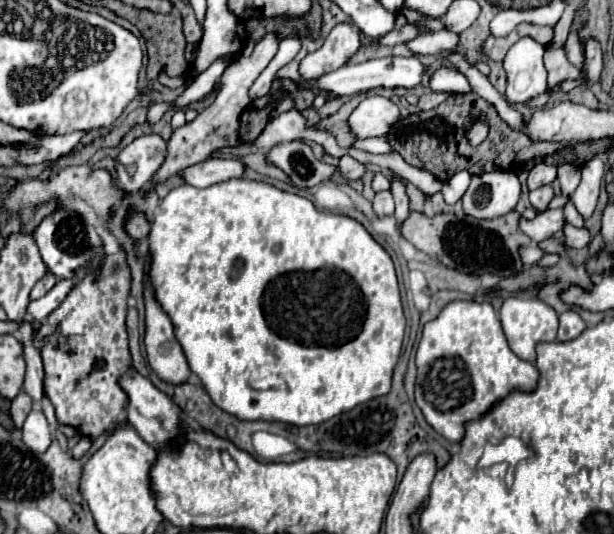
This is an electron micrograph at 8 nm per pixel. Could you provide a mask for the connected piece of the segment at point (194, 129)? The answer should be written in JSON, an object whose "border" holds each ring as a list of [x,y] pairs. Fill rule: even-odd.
{"border":[[[266,34],[254,48],[254,54],[250,58],[246,56],[240,56],[238,60],[234,60],[226,72],[222,74],[220,78],[220,84],[222,88],[218,90],[218,96],[216,100],[206,108],[202,110],[196,120],[180,126],[180,128],[174,128],[170,140],[168,140],[168,156],[162,164],[162,168],[156,172],[156,176],[150,180],[150,184],[156,184],[156,182],[162,182],[166,180],[168,176],[172,174],[178,174],[182,168],[188,168],[192,164],[198,164],[206,158],[210,158],[216,150],[220,148],[236,148],[236,146],[242,146],[242,140],[238,136],[238,128],[240,128],[240,114],[244,112],[244,108],[248,106],[248,88],[252,86],[252,82],[258,78],[258,74],[268,66],[268,62],[274,58],[278,50],[278,40],[274,34]]]}

